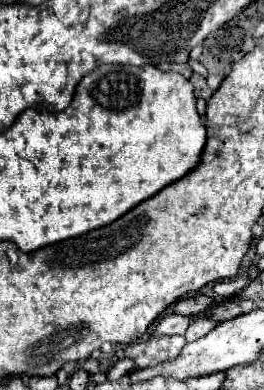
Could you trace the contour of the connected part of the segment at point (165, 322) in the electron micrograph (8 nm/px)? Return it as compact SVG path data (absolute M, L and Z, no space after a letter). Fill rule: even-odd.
M172 313L172 315L166 315L166 317L162 317L162 319L156 323L154 337L184 335L192 319L196 319L196 317L180 317L180 315L176 315L176 313Z

